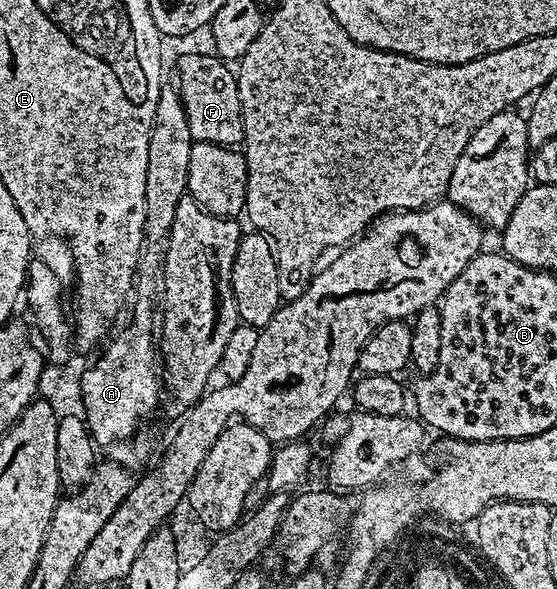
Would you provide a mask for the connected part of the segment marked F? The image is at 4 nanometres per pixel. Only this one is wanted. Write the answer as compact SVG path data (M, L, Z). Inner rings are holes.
M192 52L180 60L178 87L195 143L221 144L223 148L231 148L243 141L244 119L236 72L228 68L231 67L215 54L203 56L200 52Z

